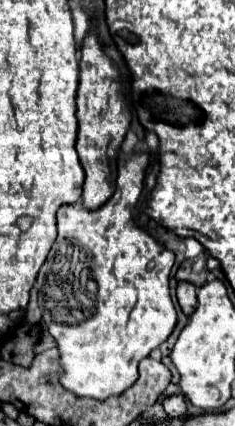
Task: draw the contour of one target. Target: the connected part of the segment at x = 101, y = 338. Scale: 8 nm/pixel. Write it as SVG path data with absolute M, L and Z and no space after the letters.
M120 151L116 191L102 207L86 209L80 201L60 207L58 237L36 279L42 321L58 343L60 365L64 367L60 383L80 397L104 401L112 395L120 395L120 391L128 389L138 379L140 359L148 357L154 347L164 343L176 325L176 309L168 291L176 255L134 223L134 207L142 193L148 161L148 153L126 155Z

